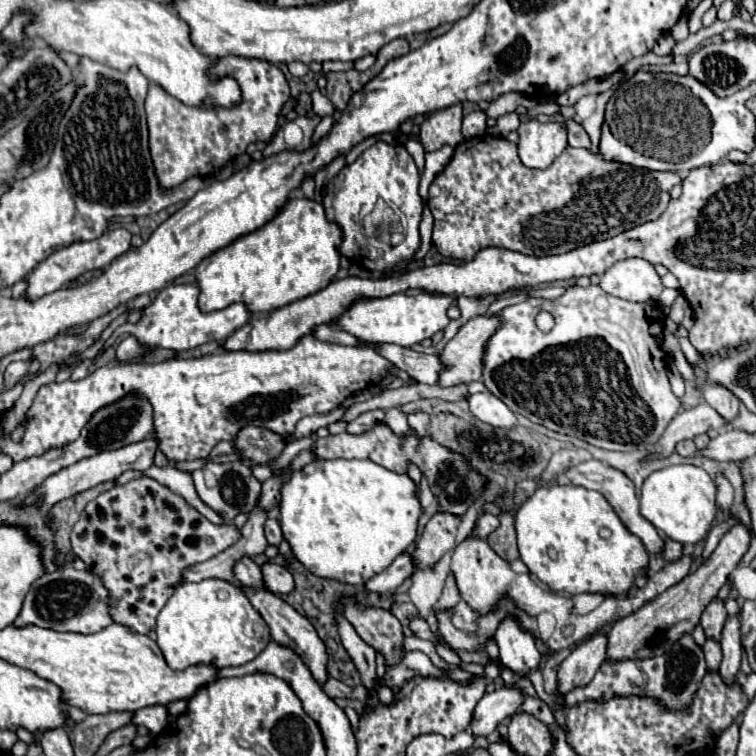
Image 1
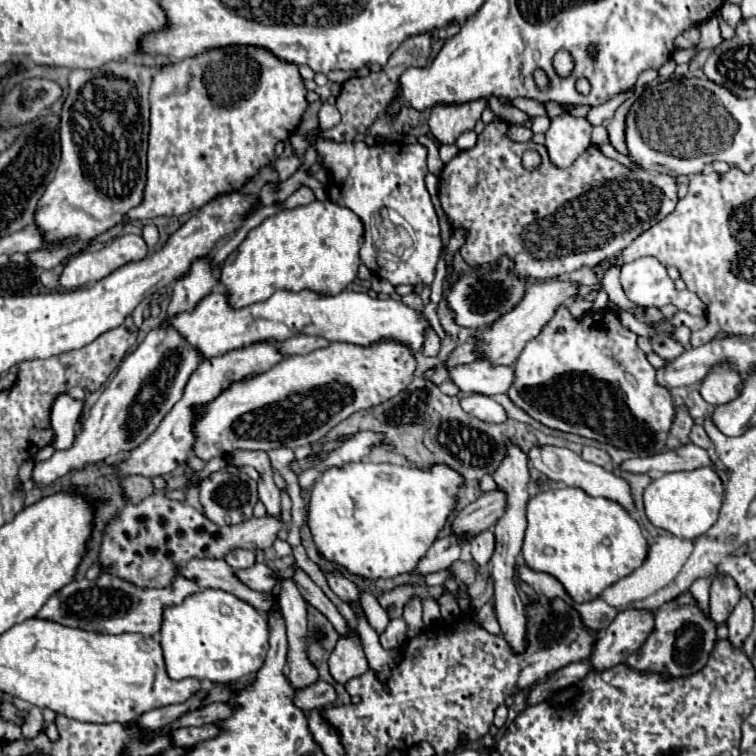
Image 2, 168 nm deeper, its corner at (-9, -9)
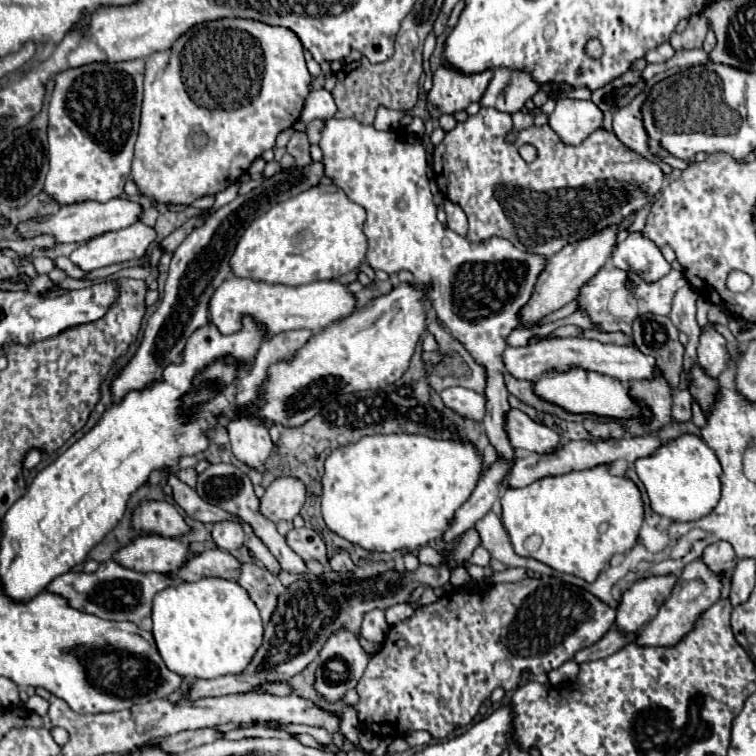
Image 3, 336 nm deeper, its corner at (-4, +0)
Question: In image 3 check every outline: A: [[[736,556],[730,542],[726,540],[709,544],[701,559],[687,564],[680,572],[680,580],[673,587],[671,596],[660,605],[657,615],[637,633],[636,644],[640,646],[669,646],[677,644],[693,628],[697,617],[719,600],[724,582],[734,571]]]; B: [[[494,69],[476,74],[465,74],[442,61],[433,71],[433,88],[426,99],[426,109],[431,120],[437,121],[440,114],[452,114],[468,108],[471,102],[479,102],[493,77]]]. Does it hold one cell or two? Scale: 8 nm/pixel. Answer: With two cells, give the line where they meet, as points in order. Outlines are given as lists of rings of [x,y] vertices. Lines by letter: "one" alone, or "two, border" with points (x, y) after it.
A: two, border (700, 559), (720, 574), (724, 581)
B: one

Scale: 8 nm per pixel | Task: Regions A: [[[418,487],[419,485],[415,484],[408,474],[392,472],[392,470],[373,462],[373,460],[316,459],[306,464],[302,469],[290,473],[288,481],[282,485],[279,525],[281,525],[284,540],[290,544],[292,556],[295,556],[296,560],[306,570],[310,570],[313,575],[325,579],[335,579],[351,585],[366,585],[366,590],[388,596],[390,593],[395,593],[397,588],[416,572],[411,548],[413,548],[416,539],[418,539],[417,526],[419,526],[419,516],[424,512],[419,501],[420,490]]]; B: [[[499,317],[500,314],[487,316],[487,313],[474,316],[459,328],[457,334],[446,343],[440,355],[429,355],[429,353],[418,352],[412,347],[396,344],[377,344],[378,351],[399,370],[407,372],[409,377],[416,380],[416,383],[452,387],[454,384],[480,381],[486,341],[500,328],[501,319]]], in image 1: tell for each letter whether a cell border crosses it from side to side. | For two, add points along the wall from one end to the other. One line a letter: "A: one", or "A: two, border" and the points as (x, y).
A: two, border (410, 551), (403, 551), (387, 567), (376, 573), (366, 584)
B: two, border (438, 355), (437, 357), (442, 365), (437, 374), (438, 384)

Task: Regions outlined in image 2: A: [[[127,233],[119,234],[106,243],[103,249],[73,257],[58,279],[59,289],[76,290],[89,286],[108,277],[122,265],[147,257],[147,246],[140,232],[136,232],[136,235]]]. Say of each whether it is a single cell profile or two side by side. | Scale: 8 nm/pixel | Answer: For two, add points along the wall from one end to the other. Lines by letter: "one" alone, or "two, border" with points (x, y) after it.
A: one

